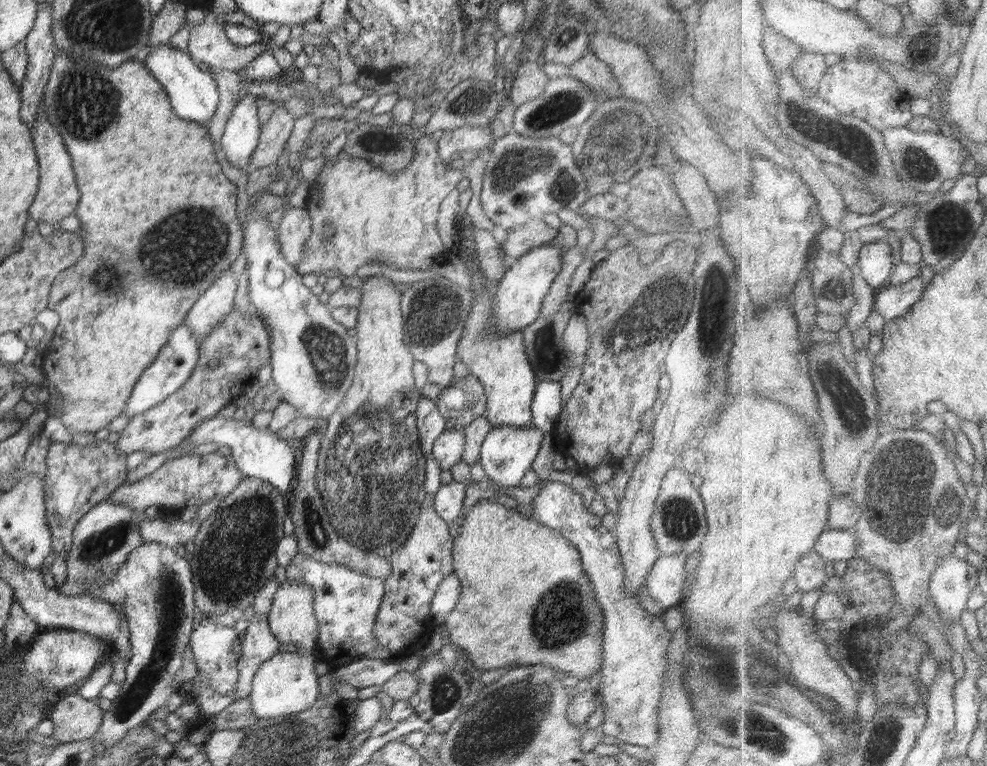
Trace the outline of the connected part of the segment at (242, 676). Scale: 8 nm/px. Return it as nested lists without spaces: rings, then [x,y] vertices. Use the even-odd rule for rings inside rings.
[[[254,614],[241,638],[242,654],[238,658],[239,680],[235,688],[235,700],[249,696],[259,666],[278,653],[280,646],[280,641],[269,629],[267,616],[262,614]]]

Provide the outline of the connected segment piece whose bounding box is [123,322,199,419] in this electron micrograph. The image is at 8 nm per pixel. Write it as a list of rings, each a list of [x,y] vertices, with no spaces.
[[[185,322],[172,332],[168,343],[158,353],[154,362],[144,370],[134,385],[132,395],[125,405],[123,415],[131,419],[138,414],[143,414],[150,408],[161,405],[166,398],[177,392],[186,383],[192,371],[196,368],[199,357],[199,343],[192,335],[190,328]]]

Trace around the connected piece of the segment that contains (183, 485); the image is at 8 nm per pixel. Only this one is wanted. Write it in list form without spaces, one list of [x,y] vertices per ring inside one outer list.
[[[218,451],[206,455],[183,454],[179,458],[168,459],[149,476],[136,481],[126,482],[110,495],[114,504],[124,504],[126,508],[144,511],[148,506],[157,506],[161,511],[176,508],[184,511],[190,506],[200,506],[215,498],[224,498],[244,479],[244,474],[236,466],[232,451]]]

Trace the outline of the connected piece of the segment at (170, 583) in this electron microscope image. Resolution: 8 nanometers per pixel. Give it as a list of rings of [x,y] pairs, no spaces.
[[[143,543],[129,553],[126,562],[117,570],[112,581],[102,588],[102,594],[96,598],[109,603],[120,604],[126,612],[130,630],[131,656],[126,666],[126,680],[121,685],[121,691],[116,700],[111,700],[111,706],[104,713],[102,724],[93,739],[101,740],[105,746],[111,746],[125,736],[132,728],[145,723],[154,710],[162,704],[167,704],[171,694],[176,691],[176,672],[182,669],[184,656],[188,655],[190,634],[194,629],[195,584],[192,580],[191,564],[187,557],[176,554],[172,547],[159,543]]]

